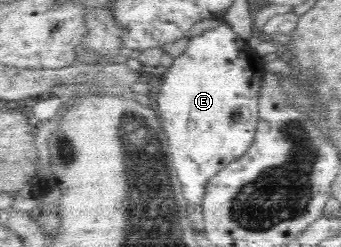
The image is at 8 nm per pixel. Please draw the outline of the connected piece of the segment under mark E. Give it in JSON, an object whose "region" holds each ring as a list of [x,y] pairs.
{"region":[[[223,21],[216,28],[190,37],[183,54],[173,60],[171,67],[160,69],[159,73],[161,89],[154,108],[162,119],[162,129],[165,130],[169,142],[169,153],[173,158],[178,181],[183,185],[185,199],[191,205],[189,215],[195,225],[199,225],[194,229],[204,231],[200,205],[205,195],[207,180],[251,147],[258,122],[259,87],[267,71],[264,70],[260,56],[255,54],[243,38],[238,37],[229,23]]]}

